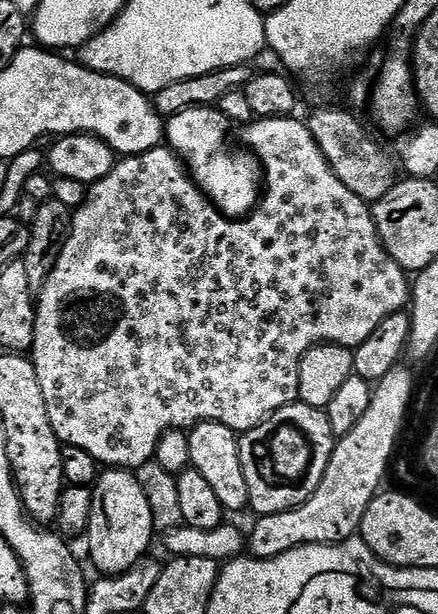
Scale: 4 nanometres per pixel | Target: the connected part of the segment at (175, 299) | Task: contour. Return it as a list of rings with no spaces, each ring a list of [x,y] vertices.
[[[289,116],[287,118],[256,118],[247,123],[243,127],[244,142],[243,145],[251,150],[257,158],[260,159],[262,167],[262,197],[256,203],[256,209],[252,211],[250,216],[245,216],[241,219],[230,218],[227,214],[215,206],[207,196],[200,191],[200,187],[192,181],[191,174],[188,173],[179,154],[175,154],[167,145],[161,144],[156,146],[150,152],[142,152],[141,154],[129,154],[121,157],[116,163],[116,167],[106,176],[102,176],[102,180],[91,183],[88,186],[88,195],[84,198],[84,203],[81,204],[72,216],[72,227],[68,233],[66,244],[62,248],[62,256],[58,256],[58,264],[50,272],[50,276],[46,280],[46,284],[40,291],[36,300],[36,327],[34,328],[34,344],[30,351],[30,357],[34,368],[38,372],[38,384],[42,384],[42,397],[46,400],[46,412],[50,416],[50,424],[54,428],[54,432],[60,437],[61,443],[74,448],[83,448],[84,451],[90,452],[90,456],[94,456],[94,460],[103,464],[108,468],[123,468],[129,472],[135,471],[137,466],[153,461],[156,457],[156,445],[161,436],[167,430],[188,430],[193,426],[197,426],[199,422],[217,422],[218,424],[226,424],[226,428],[237,432],[243,432],[254,428],[259,422],[265,422],[275,410],[288,406],[298,399],[298,364],[302,364],[302,356],[306,356],[306,352],[315,346],[321,346],[323,342],[336,342],[339,346],[355,348],[358,344],[362,344],[362,340],[369,338],[374,328],[378,328],[378,324],[382,324],[382,320],[386,320],[386,316],[394,316],[394,312],[404,310],[410,302],[410,278],[403,270],[384,251],[384,246],[380,243],[378,228],[374,224],[374,216],[372,215],[372,206],[367,202],[363,202],[358,196],[354,196],[354,192],[350,192],[350,188],[346,188],[346,184],[342,184],[342,180],[338,180],[338,176],[330,168],[330,164],[326,160],[326,156],[322,152],[322,148],[318,144],[318,140],[314,140],[314,136],[310,132],[307,121],[301,120],[299,117]]]

